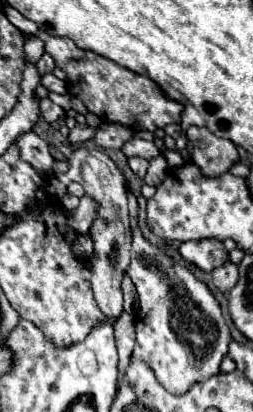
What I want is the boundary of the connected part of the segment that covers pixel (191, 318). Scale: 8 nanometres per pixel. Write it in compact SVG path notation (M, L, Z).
M129 196L129 216L133 230L131 244L131 266L127 276L137 286L139 294L139 312L143 318L137 318L137 344L133 358L143 360L155 372L157 380L171 392L183 394L197 382L209 380L219 374L221 360L227 356L231 342L229 326L223 318L223 312L211 294L211 290L195 278L195 274L175 264L165 256L157 246L149 244L137 228L137 200Z

